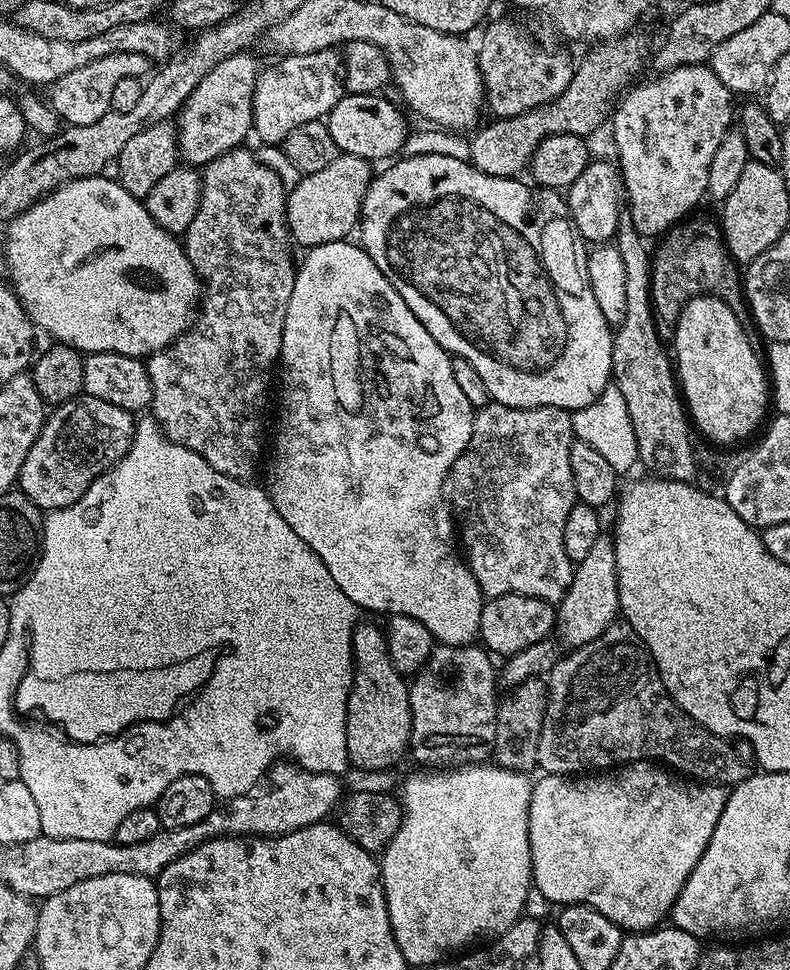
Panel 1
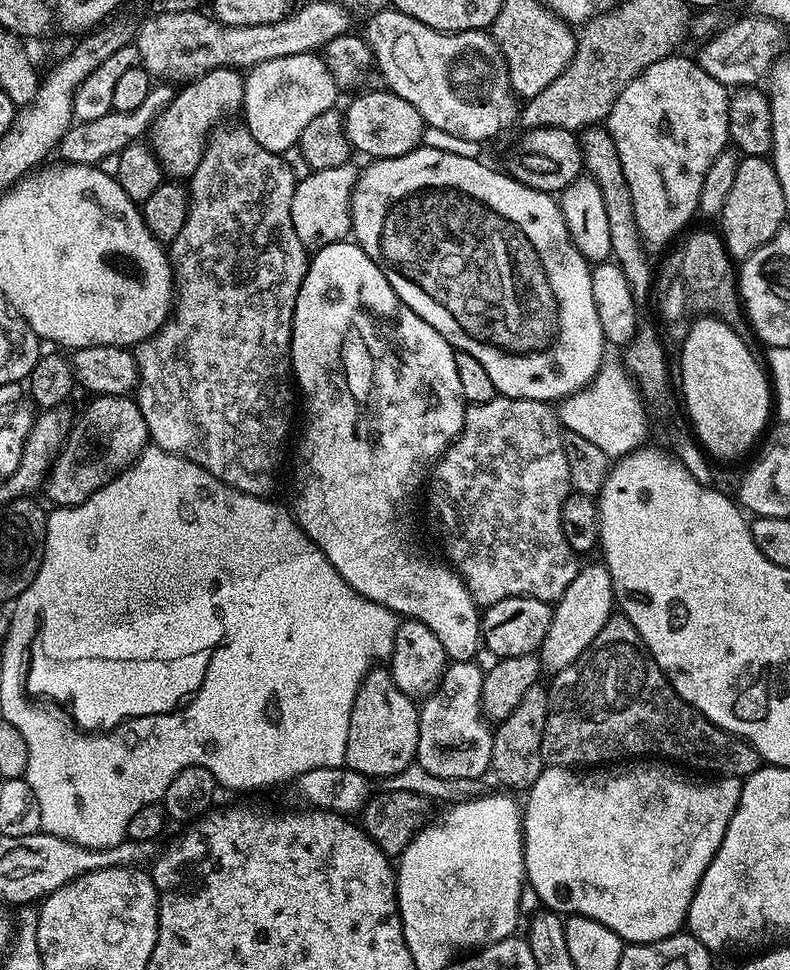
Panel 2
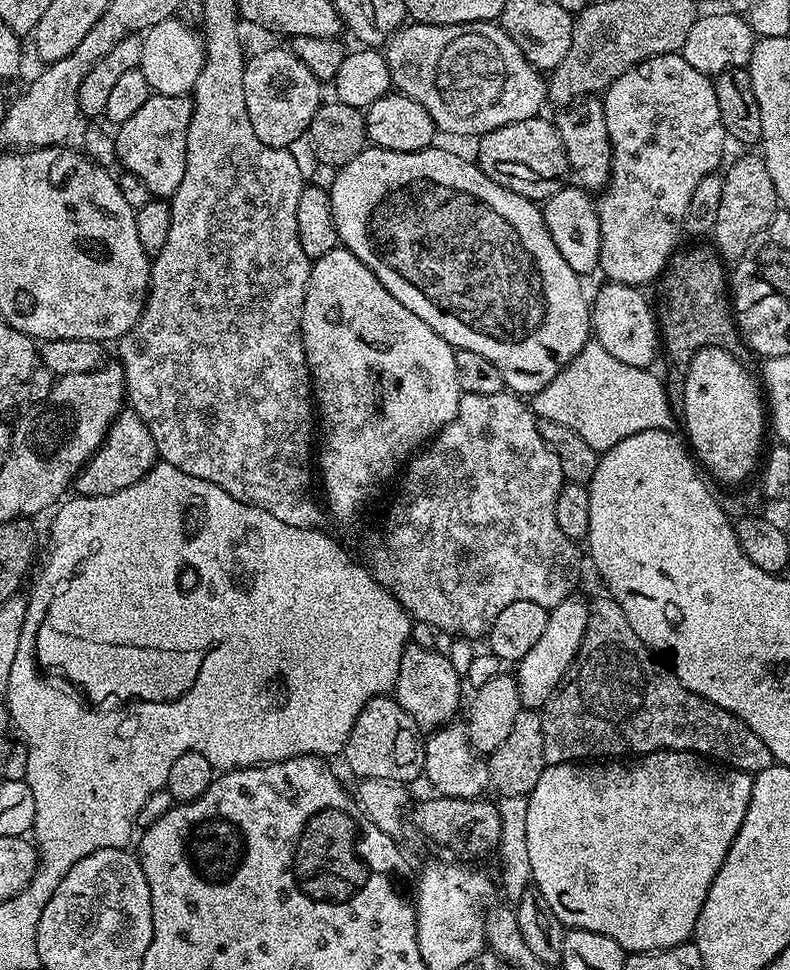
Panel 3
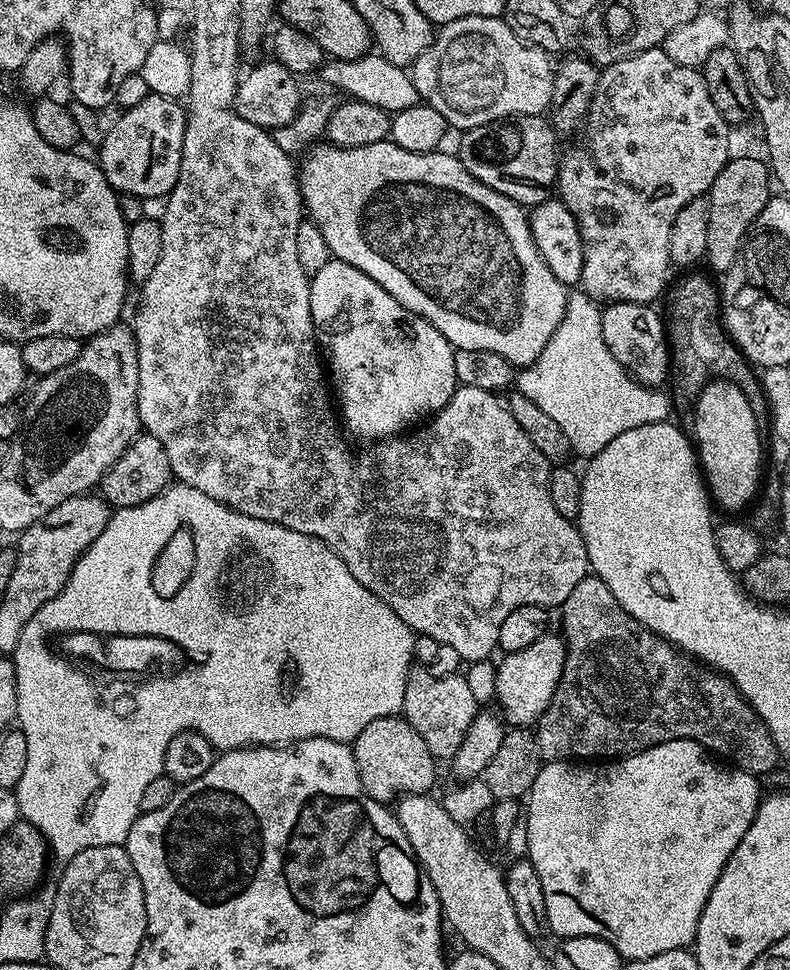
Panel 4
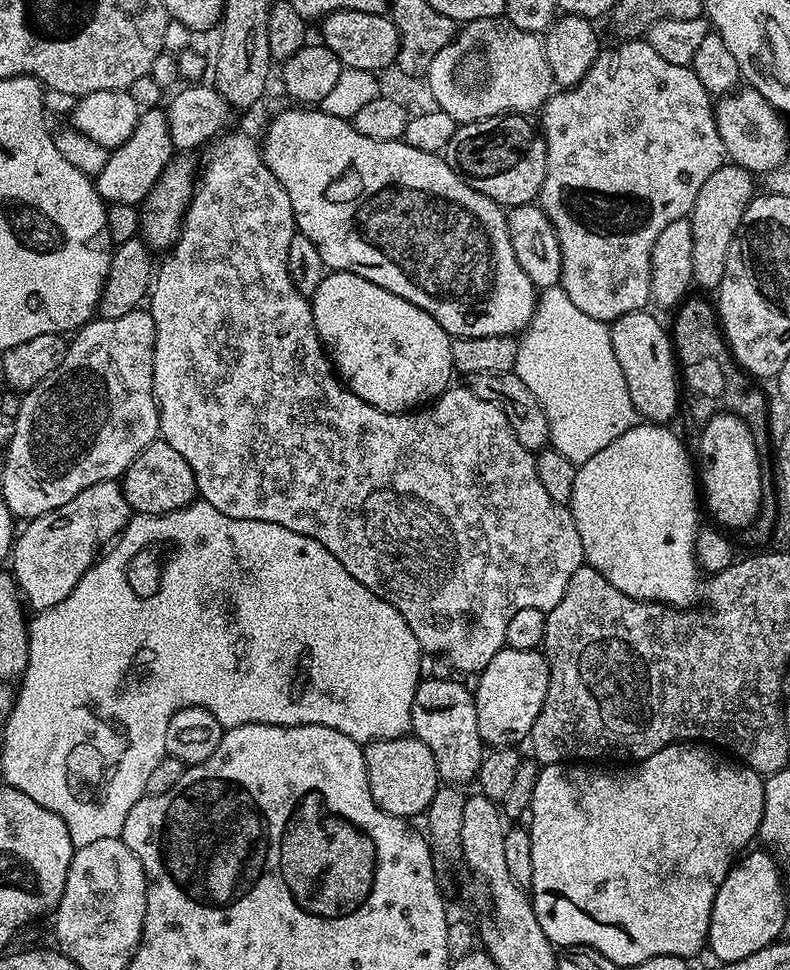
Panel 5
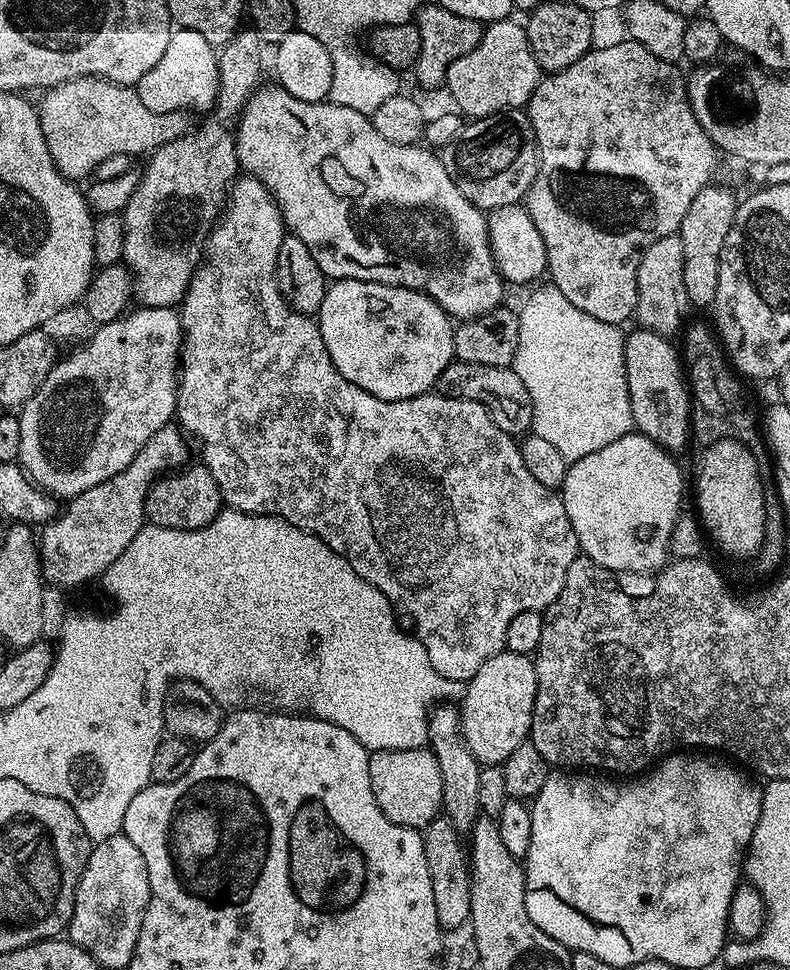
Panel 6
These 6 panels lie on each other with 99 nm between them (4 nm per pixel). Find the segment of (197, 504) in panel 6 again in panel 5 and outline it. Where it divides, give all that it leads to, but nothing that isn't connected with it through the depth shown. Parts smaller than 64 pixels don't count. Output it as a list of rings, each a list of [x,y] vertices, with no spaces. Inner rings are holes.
[[[162,438],[146,446],[146,450],[142,450],[142,454],[130,464],[122,477],[121,488],[133,513],[141,516],[161,516],[185,508],[198,496],[194,470],[190,470],[186,458],[182,458],[182,454]]]

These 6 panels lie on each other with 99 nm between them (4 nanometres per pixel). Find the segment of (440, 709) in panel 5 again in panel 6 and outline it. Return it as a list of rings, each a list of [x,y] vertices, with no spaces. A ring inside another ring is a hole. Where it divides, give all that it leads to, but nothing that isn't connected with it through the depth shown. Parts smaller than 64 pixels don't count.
[[[444,702],[432,709],[428,718],[428,744],[434,758],[438,758],[438,770],[442,770],[443,815],[462,834],[471,833],[482,816],[478,802],[478,774],[482,766],[466,746],[460,732],[459,711],[451,703]]]

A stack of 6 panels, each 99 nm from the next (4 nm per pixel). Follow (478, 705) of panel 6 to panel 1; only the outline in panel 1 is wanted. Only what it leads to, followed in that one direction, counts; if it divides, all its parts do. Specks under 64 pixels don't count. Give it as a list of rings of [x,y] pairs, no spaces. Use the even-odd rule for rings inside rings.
[[[602,534],[586,558],[575,565],[570,586],[556,608],[555,635],[565,649],[581,648],[586,642],[594,642],[602,630],[617,623],[619,611],[616,542],[611,535]]]

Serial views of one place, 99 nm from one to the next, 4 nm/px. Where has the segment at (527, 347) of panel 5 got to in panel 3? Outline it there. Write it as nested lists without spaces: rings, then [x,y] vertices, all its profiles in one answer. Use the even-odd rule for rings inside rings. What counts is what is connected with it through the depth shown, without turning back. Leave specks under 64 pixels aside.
[[[592,338],[541,392],[531,397],[530,407],[540,420],[570,426],[574,434],[582,434],[582,439],[596,453],[603,454],[614,446],[618,446],[622,438],[630,438],[630,434],[638,434],[642,430],[667,432],[673,427],[672,404],[668,401],[668,392],[664,389],[663,382],[654,373],[655,371],[646,368],[635,368],[626,366],[626,362],[618,362],[614,354],[609,354],[596,339]]]

